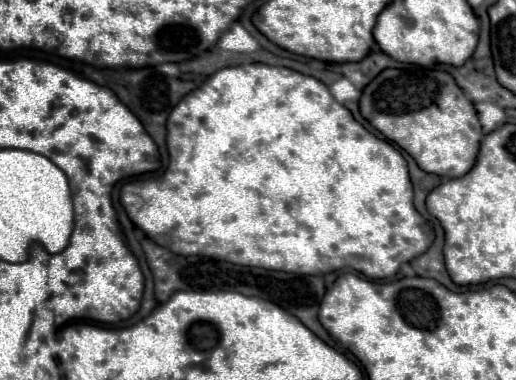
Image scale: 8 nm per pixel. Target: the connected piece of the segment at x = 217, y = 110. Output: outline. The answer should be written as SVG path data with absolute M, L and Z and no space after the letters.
M244 64L244 66L222 68L216 74L212 74L200 88L196 88L194 92L186 94L180 100L174 112L170 112L166 128L168 128L166 144L170 148L170 164L166 172L161 176L133 180L130 184L124 184L120 192L120 202L128 218L138 228L142 228L148 238L152 238L156 244L168 248L174 254L206 256L206 258L226 260L240 266L258 266L266 270L282 270L290 274L308 274L308 276L330 274L340 268L352 268L364 274L366 278L382 280L394 276L402 264L412 262L414 258L424 254L436 238L432 222L422 218L414 208L412 182L408 176L408 164L404 156L390 142L376 138L360 122L356 122L350 110L330 94L328 86L312 76L300 74L290 68L268 66L268 64Z

